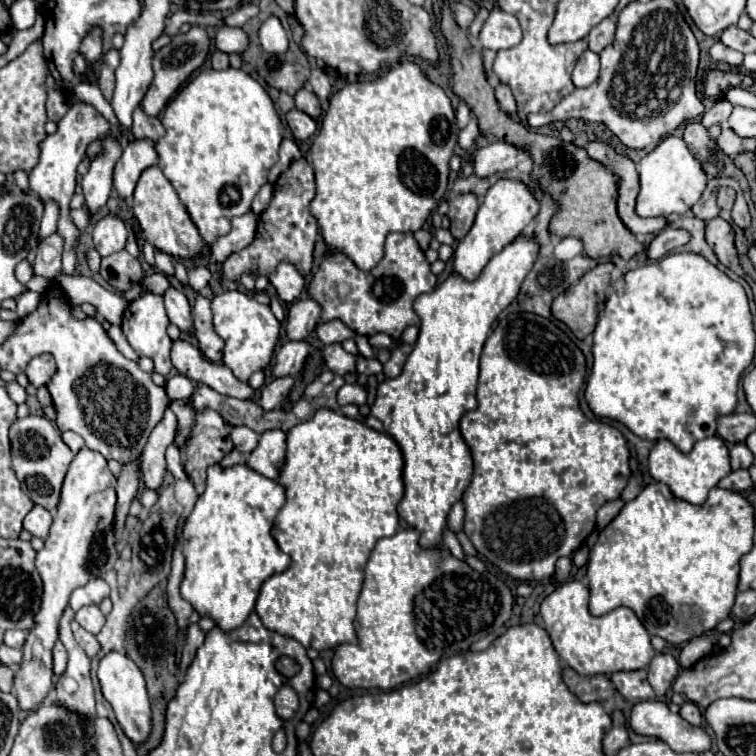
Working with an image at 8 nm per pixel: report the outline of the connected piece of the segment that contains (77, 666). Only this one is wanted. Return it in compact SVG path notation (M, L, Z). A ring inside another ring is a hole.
M66 606L60 624L58 624L58 640L66 646L68 650L68 668L66 672L58 678L56 684L56 702L88 716L86 728L92 728L96 712L94 712L94 686L90 680L90 658L86 656L86 652L76 644L72 630L70 630L70 622L74 620L74 610L70 606Z

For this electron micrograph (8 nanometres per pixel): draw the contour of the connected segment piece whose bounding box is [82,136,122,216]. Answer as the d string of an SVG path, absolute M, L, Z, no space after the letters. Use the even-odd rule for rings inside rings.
M114 136L104 138L104 154L92 160L90 172L82 180L82 190L86 198L86 210L94 216L110 198L112 192L112 170L122 154L122 144Z

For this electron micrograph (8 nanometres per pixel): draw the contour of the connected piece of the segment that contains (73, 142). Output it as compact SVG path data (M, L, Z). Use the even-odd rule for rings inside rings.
M72 104L68 114L58 122L58 132L52 136L46 136L46 140L40 144L40 162L38 166L30 172L30 190L42 200L54 200L58 204L60 210L60 218L58 218L58 236L62 236L64 240L64 254L62 254L62 272L64 274L72 274L74 266L76 266L76 248L78 248L78 228L74 228L74 224L70 224L70 200L74 196L74 188L76 188L76 168L78 164L86 158L86 146L100 138L106 136L108 132L108 120L104 116L98 114L98 110L90 104Z

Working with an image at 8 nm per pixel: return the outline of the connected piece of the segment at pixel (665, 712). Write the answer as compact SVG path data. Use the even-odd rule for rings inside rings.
M642 700L632 708L630 726L634 732L664 740L674 752L702 754L710 750L710 736L704 728L686 724L680 714L672 714L664 702Z

